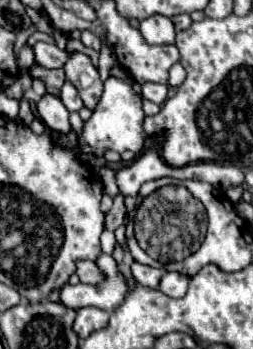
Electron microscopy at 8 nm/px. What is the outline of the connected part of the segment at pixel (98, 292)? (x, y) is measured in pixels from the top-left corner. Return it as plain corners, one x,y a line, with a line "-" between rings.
101,255
95,263
107,275
107,279
99,285
63,285
59,297
65,307
81,309
93,305
105,311
113,311
123,303
127,295
127,283
123,281
115,259
109,255

